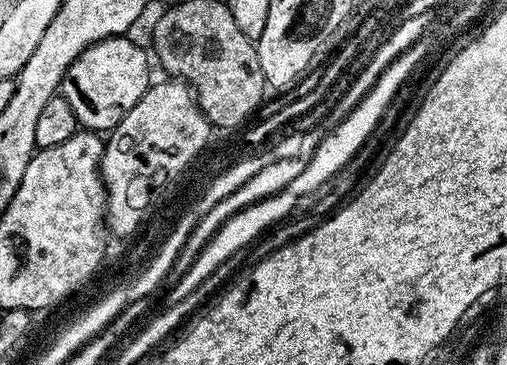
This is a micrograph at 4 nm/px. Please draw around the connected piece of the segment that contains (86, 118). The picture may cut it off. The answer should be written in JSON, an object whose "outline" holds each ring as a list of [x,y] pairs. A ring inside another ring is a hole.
{"outline":[[[127,35],[111,36],[91,44],[60,79],[58,94],[66,98],[70,110],[74,110],[76,123],[81,129],[97,134],[115,129],[116,124],[122,122],[124,115],[134,110],[136,103],[147,94],[150,87],[149,53],[144,53],[134,41],[128,39]]]}

